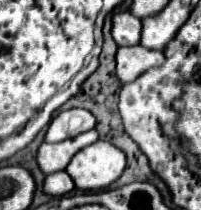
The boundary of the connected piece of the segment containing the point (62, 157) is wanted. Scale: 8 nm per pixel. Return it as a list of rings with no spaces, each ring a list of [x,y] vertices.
[[[90,129],[86,133],[80,133],[78,137],[74,139],[66,139],[66,141],[60,141],[60,143],[42,143],[40,149],[38,149],[38,165],[40,169],[48,175],[48,173],[56,173],[56,171],[64,171],[70,163],[70,159],[86,145],[92,145],[96,143],[100,137],[98,137],[98,131],[96,129]]]

